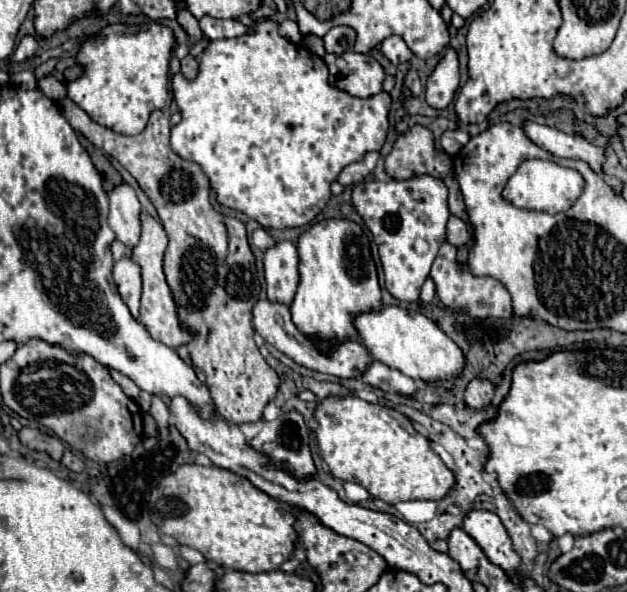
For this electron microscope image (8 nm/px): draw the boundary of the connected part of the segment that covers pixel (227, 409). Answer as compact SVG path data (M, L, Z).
M70 98L60 100L60 108L62 108L62 114L66 116L66 120L72 124L72 128L78 134L84 134L84 138L88 138L94 146L98 146L106 154L114 156L136 178L136 182L146 192L146 196L150 198L150 202L154 204L154 208L162 220L162 226L170 238L170 244L168 244L166 256L164 256L164 274L166 274L168 286L172 288L174 300L178 304L178 316L180 316L182 324L186 328L198 332L198 336L190 344L178 348L176 352L180 354L180 358L184 362L194 366L196 376L210 390L210 396L216 404L216 412L224 420L234 422L234 424L260 420L262 408L270 400L274 400L280 380L278 380L278 374L266 364L266 360L262 358L262 354L254 342L252 308L260 298L260 280L256 276L258 274L256 272L256 258L248 246L246 226L234 218L234 274L232 274L232 268L226 262L228 236L226 236L226 226L224 226L224 214L216 212L210 204L210 180L202 172L202 168L190 160L182 160L170 148L170 144L168 144L170 120L168 120L166 112L154 110L150 114L150 120L148 120L148 126L144 128L144 132L140 132L136 136L124 136L124 134L112 132L110 128L104 128L104 126L96 124L94 120L90 120L90 116L84 114L84 110L80 110Z

